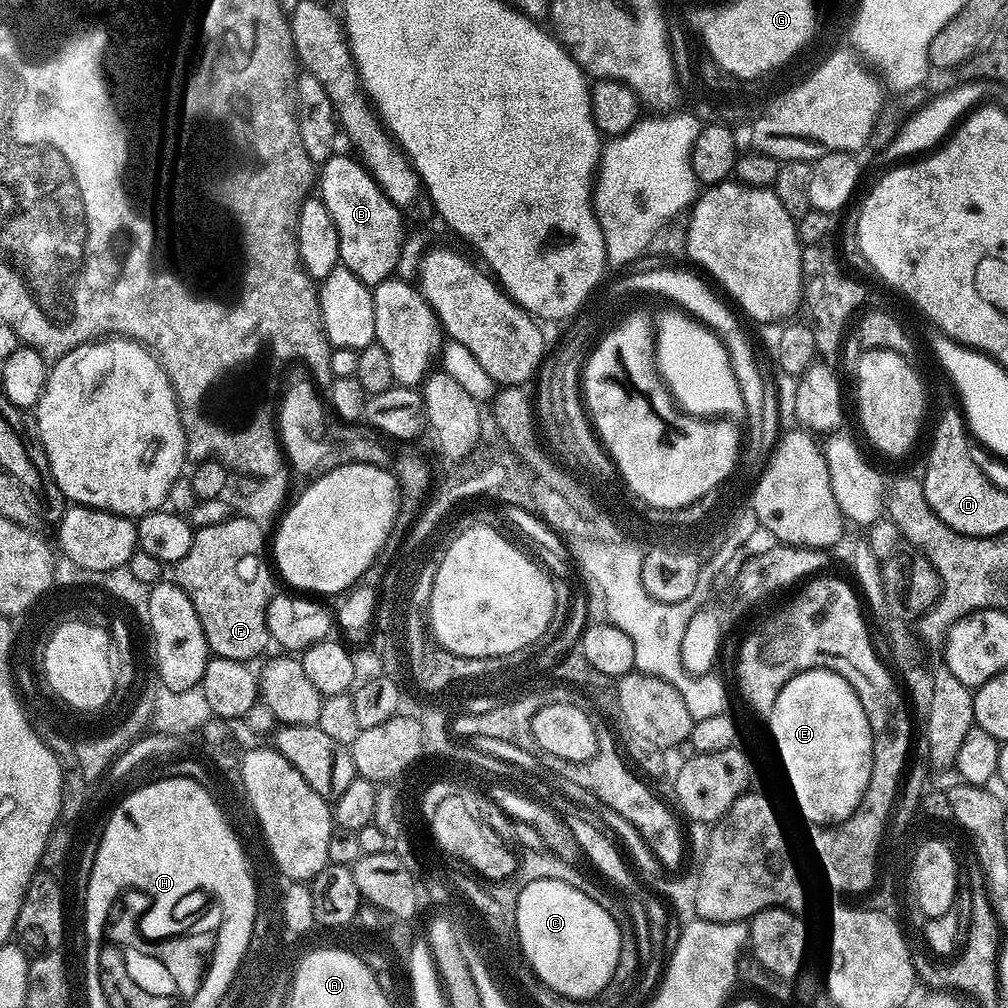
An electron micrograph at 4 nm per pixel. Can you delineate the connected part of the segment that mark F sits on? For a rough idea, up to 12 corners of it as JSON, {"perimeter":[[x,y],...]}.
{"perimeter":[[197,527],[174,583],[213,657],[270,645],[265,529]]}

